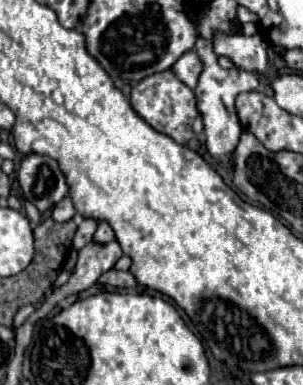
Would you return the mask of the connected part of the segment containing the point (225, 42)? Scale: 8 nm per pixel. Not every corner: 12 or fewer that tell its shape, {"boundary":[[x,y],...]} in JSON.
{"boundary":[[262,34],[226,36],[212,44],[246,72],[270,70]]}

